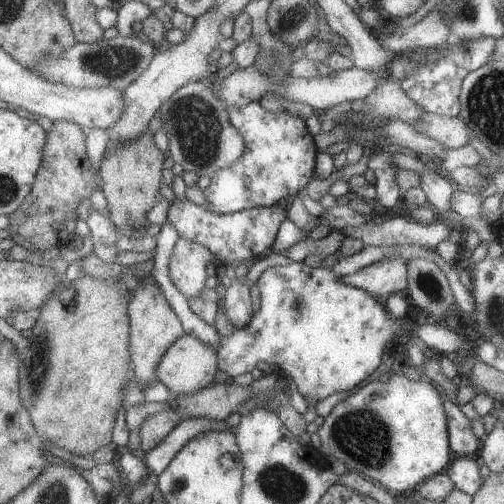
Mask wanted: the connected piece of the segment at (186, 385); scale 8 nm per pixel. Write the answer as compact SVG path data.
M185 333L164 352L164 356L156 368L156 376L172 395L180 396L200 392L202 388L206 388L208 384L214 382L214 376L218 371L217 352L214 352L210 346L206 346L203 340L198 340L195 336Z

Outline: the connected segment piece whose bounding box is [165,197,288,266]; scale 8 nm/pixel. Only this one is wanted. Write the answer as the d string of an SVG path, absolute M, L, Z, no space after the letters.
M175 197L171 203L165 224L172 226L180 237L208 248L213 255L216 254L221 259L224 266L238 265L241 262L251 264L254 260L269 255L280 224L288 218L286 210L277 203L272 208L262 208L262 212L258 212L258 218L254 218L249 209L219 215L204 210L203 206L188 199L180 200Z

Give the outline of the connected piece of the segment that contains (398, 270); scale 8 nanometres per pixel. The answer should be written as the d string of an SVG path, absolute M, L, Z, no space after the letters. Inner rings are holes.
M400 256L382 258L353 274L340 276L344 284L362 288L375 297L405 294L408 288L408 261Z

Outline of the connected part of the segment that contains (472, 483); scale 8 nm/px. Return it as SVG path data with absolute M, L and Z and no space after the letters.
M453 456L445 473L448 474L458 489L473 496L485 480L480 474L480 468L481 461L477 457Z

